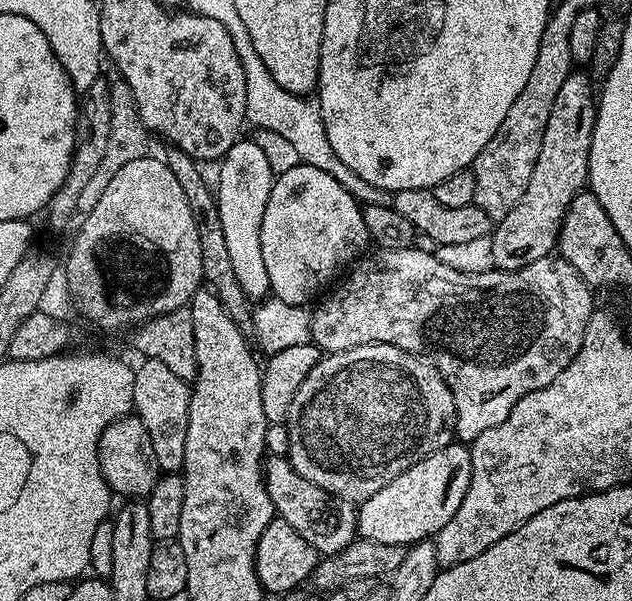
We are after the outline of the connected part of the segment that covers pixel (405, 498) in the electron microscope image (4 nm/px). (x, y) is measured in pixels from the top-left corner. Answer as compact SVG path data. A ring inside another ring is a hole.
M449 443L435 449L426 459L414 463L398 475L382 491L370 495L358 509L356 527L366 541L394 543L411 547L417 541L435 538L436 533L462 507L472 478L472 450L464 443Z

